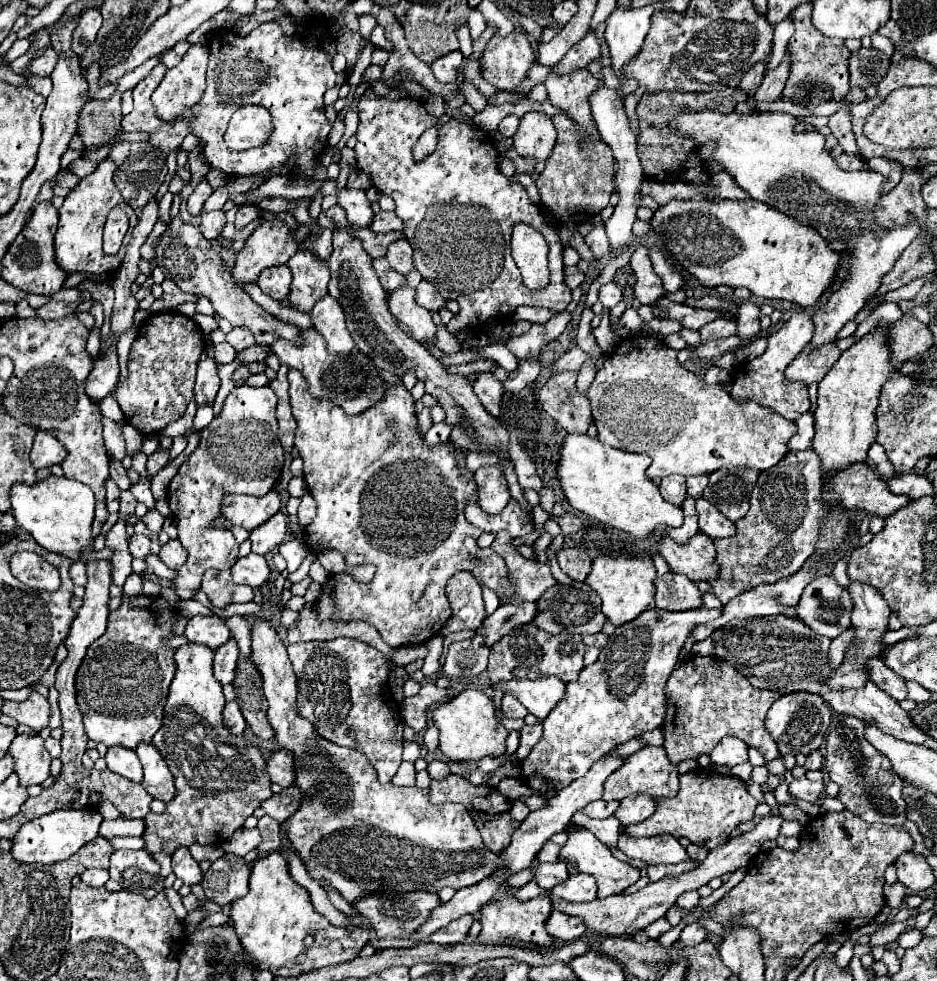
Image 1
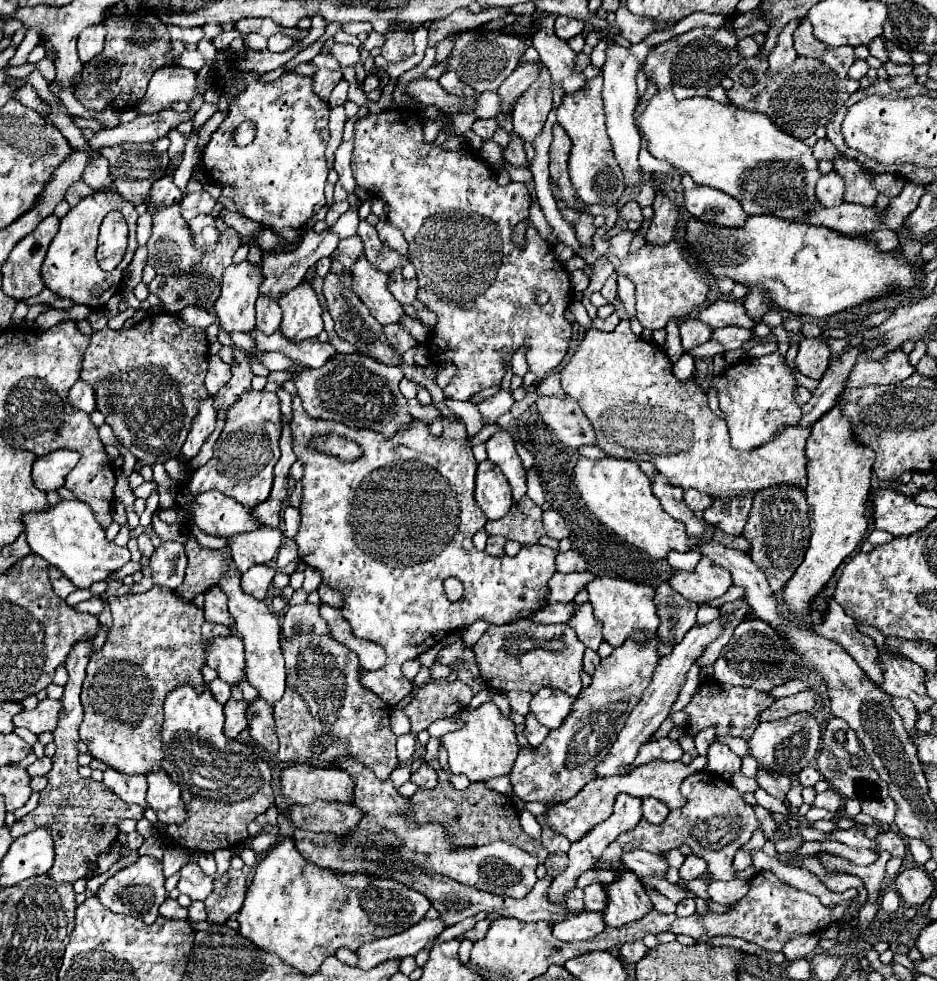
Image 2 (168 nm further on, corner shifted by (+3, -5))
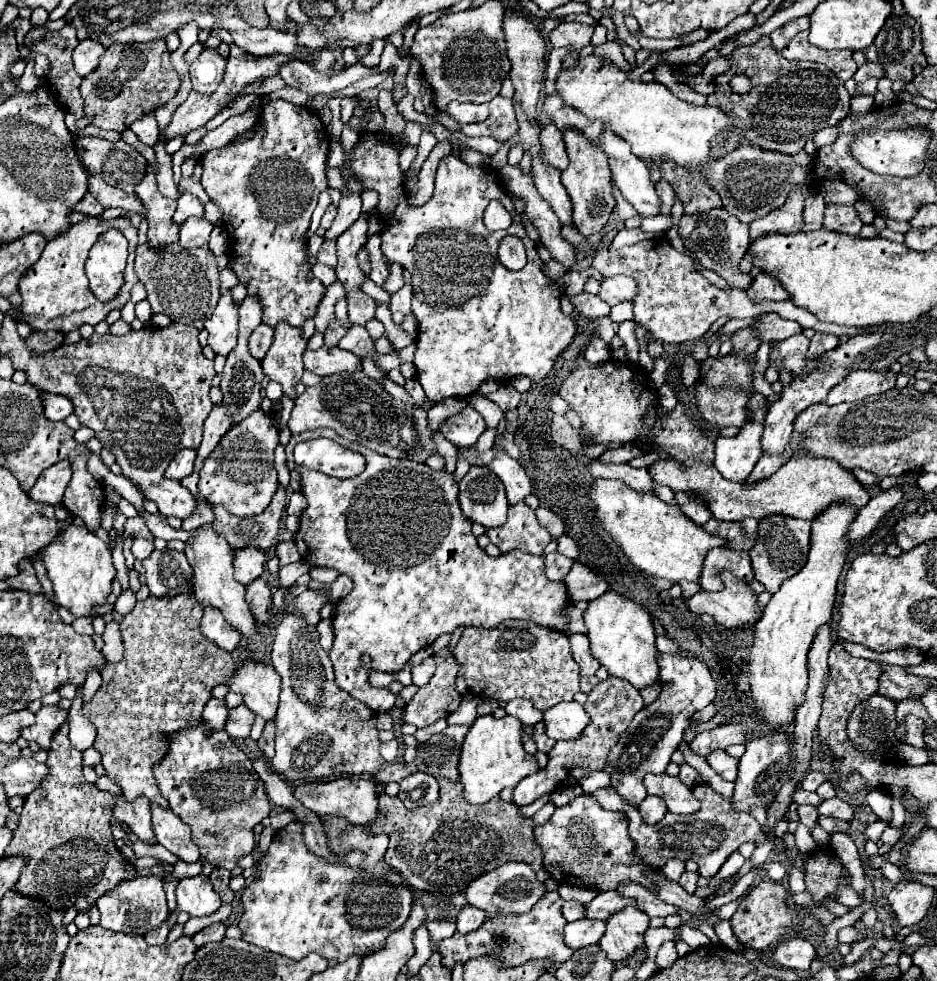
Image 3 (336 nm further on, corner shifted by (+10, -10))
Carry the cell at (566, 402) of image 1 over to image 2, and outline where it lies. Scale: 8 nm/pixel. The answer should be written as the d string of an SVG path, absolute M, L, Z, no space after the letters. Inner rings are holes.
M541 397L537 399L537 411L565 445L577 449L595 443L593 427L573 397Z

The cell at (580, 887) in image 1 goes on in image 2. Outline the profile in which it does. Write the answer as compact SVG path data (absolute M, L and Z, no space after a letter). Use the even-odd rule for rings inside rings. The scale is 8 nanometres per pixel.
M593 883L593 885L585 887L583 893L585 893L585 909L587 911L603 911L605 901L607 901L603 895L603 885Z

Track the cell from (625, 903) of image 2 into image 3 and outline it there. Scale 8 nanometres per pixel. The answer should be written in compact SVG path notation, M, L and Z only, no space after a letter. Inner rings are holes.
M624 908L616 912L606 926L600 940L600 948L608 960L624 962L644 946L644 932L648 930L650 918L638 908Z

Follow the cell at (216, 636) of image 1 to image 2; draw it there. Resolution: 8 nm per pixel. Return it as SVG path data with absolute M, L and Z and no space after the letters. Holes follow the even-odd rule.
M219 635L205 643L205 663L231 685L243 679L243 641L237 635Z

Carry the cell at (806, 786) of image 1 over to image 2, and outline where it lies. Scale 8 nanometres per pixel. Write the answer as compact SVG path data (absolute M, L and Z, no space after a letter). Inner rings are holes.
M833 789L817 793L815 801L813 801L813 807L823 807L823 809L829 809L829 811L837 811L841 805L843 805L843 799Z

